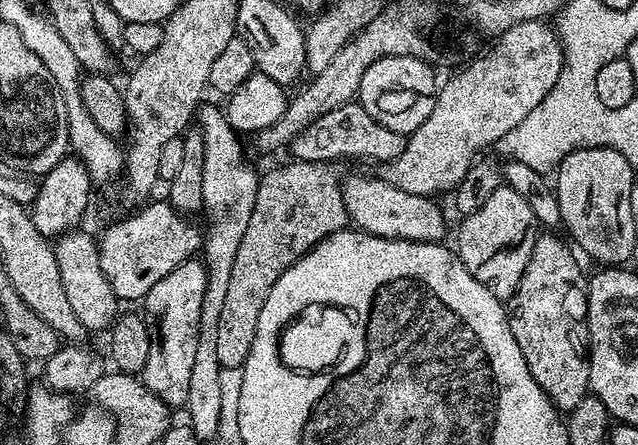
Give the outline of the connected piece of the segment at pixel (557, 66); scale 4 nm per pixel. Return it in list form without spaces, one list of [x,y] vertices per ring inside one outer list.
[[[539,19],[522,21],[506,29],[506,33],[502,33],[499,40],[489,47],[492,48],[485,55],[477,54],[477,59],[469,67],[462,68],[445,83],[443,80],[430,117],[407,136],[408,144],[403,153],[383,168],[382,178],[390,185],[406,189],[406,193],[429,197],[439,196],[439,191],[455,192],[457,185],[483,152],[480,150],[487,143],[496,143],[499,139],[507,140],[516,127],[526,121],[526,113],[530,113],[530,109],[538,106],[546,93],[554,89],[564,68],[564,47],[560,44],[559,35],[547,22]]]

